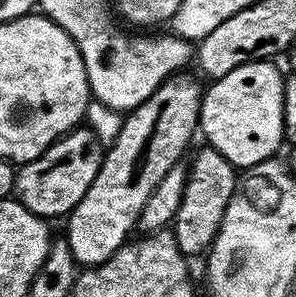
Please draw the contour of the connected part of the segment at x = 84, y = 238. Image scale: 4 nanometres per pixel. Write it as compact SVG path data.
M177 73L166 79L155 89L155 93L151 93L151 97L147 97L147 101L143 101L135 110L124 116L123 129L119 129L119 137L115 137L115 141L108 144L99 173L95 181L91 181L91 189L87 189L83 201L79 201L79 205L75 205L75 209L69 212L67 216L69 224L65 227L64 238L69 244L73 260L78 265L105 263L124 245L132 236L129 234L132 233L133 227L135 231L138 226L143 205L147 205L147 197L151 197L155 185L159 185L159 181L167 177L170 169L176 163L182 162L181 154L184 153L185 146L192 141L193 134L195 136L198 134L203 87L185 74Z

